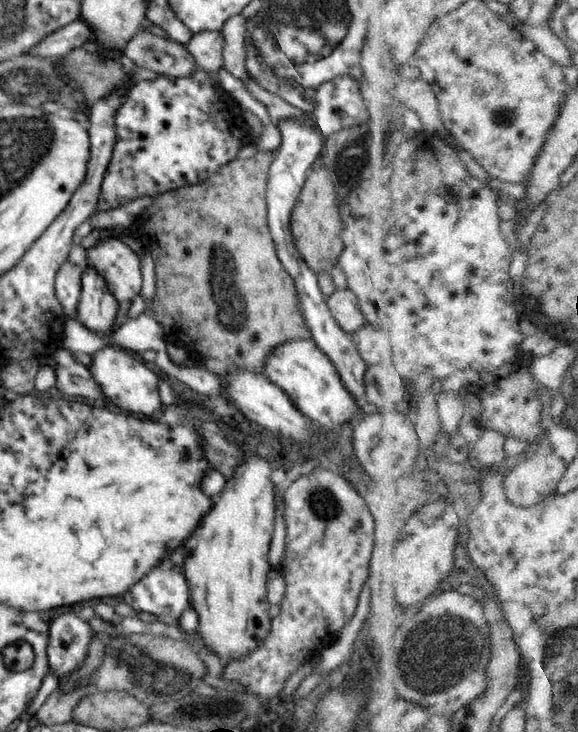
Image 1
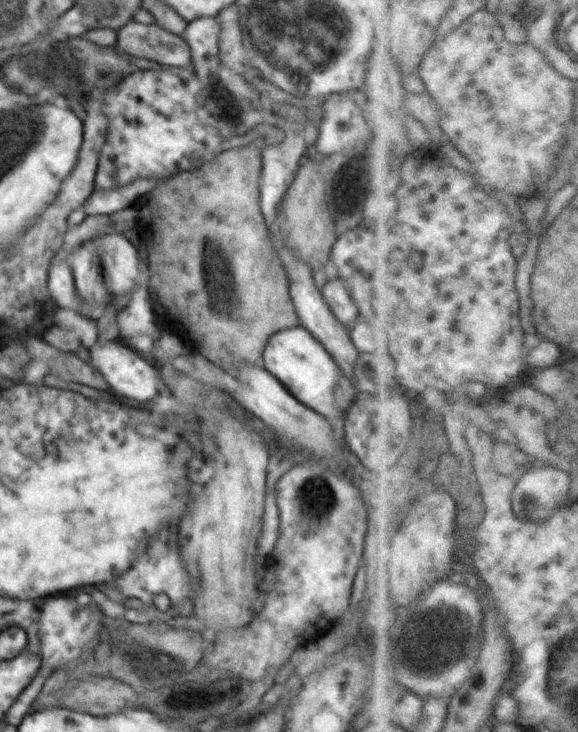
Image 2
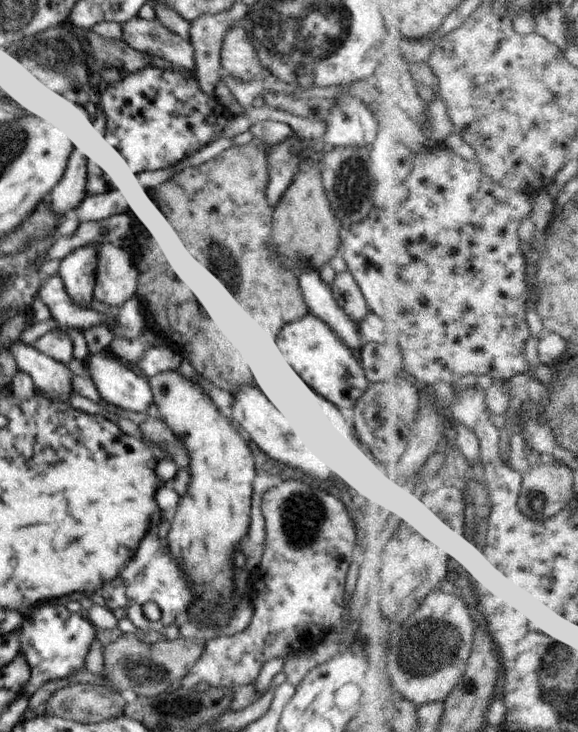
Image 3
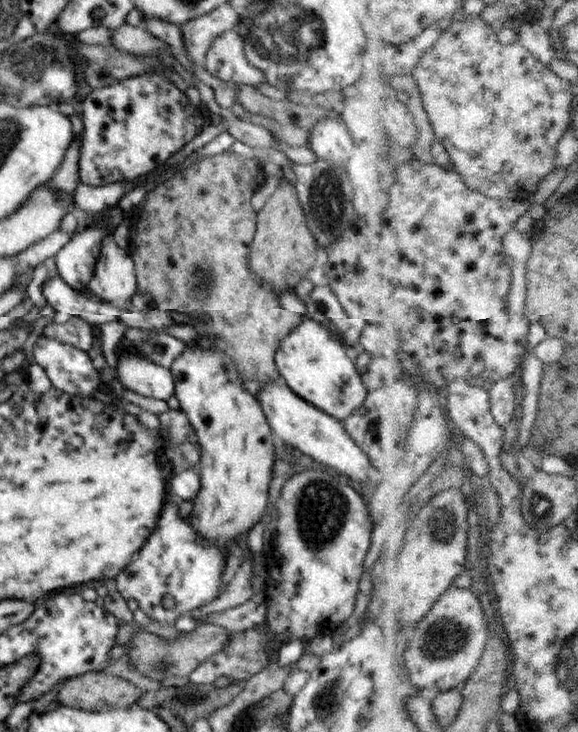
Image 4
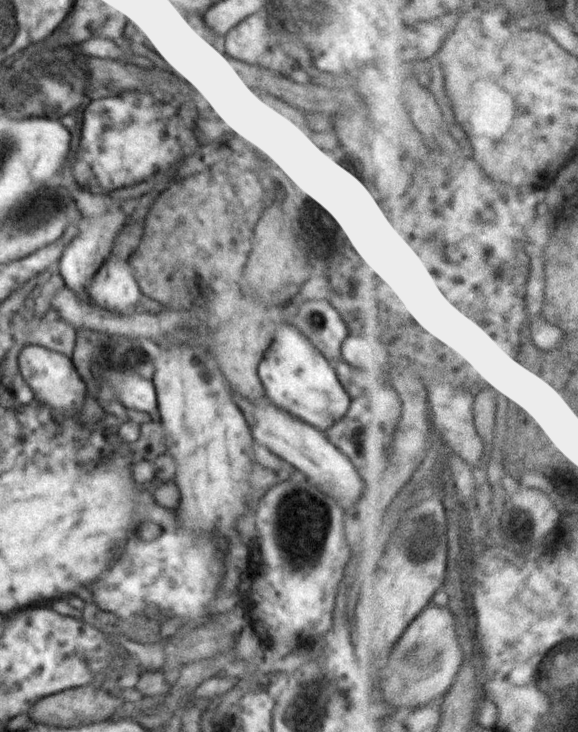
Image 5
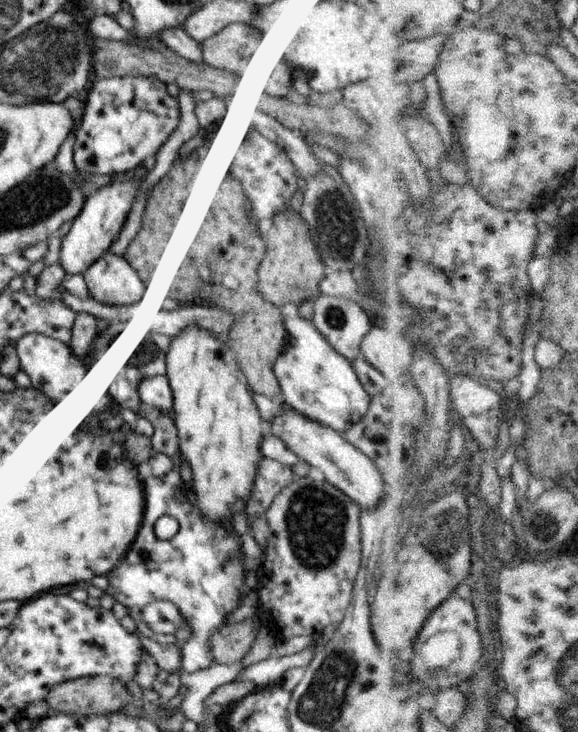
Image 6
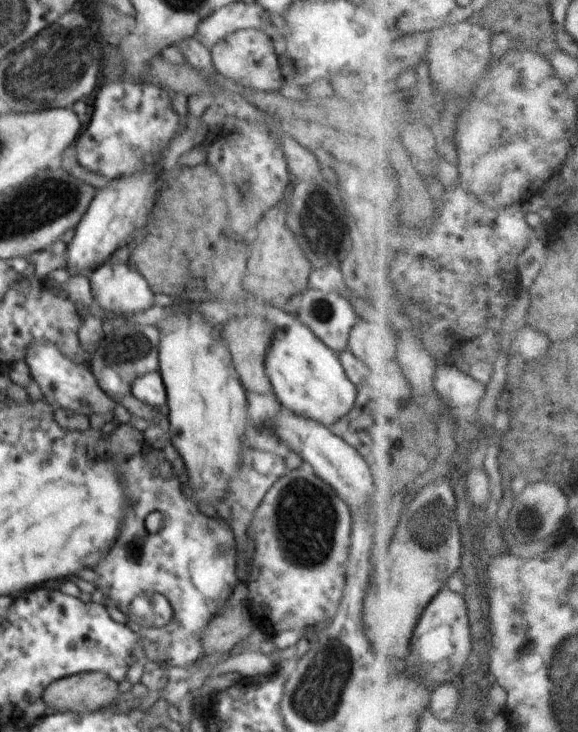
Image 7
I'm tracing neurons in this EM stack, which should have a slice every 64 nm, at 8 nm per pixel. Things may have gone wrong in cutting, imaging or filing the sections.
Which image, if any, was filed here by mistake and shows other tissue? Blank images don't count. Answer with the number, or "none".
none

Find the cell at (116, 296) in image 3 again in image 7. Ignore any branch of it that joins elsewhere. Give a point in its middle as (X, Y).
(120, 293)

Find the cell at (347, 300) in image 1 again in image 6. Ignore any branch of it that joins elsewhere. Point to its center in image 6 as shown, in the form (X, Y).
(343, 322)

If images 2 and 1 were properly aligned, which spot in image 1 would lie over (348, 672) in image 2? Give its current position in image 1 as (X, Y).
(354, 684)

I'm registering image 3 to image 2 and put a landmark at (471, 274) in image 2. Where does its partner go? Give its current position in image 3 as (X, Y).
(479, 266)

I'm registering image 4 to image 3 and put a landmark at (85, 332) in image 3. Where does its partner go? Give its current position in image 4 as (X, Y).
(103, 323)

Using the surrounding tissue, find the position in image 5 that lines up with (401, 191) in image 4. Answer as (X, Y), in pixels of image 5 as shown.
(423, 176)

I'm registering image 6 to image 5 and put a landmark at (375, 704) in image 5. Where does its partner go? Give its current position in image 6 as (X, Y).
(397, 685)

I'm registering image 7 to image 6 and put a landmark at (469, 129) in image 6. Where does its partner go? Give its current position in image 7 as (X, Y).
(460, 123)

